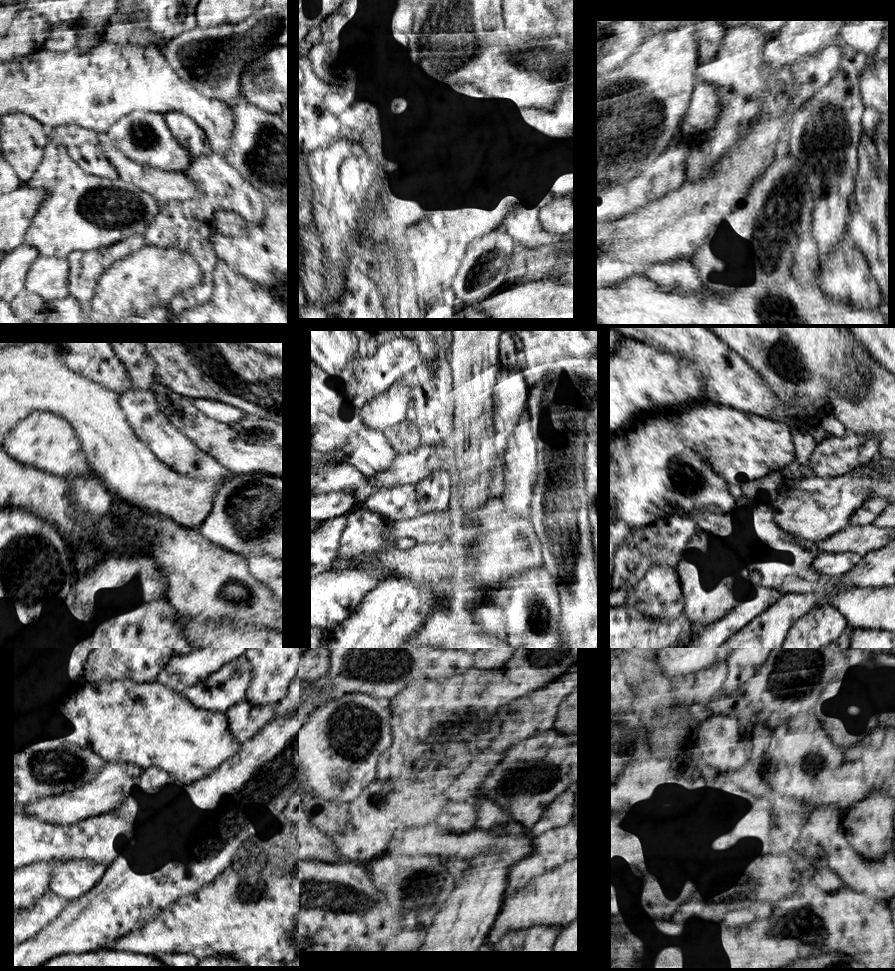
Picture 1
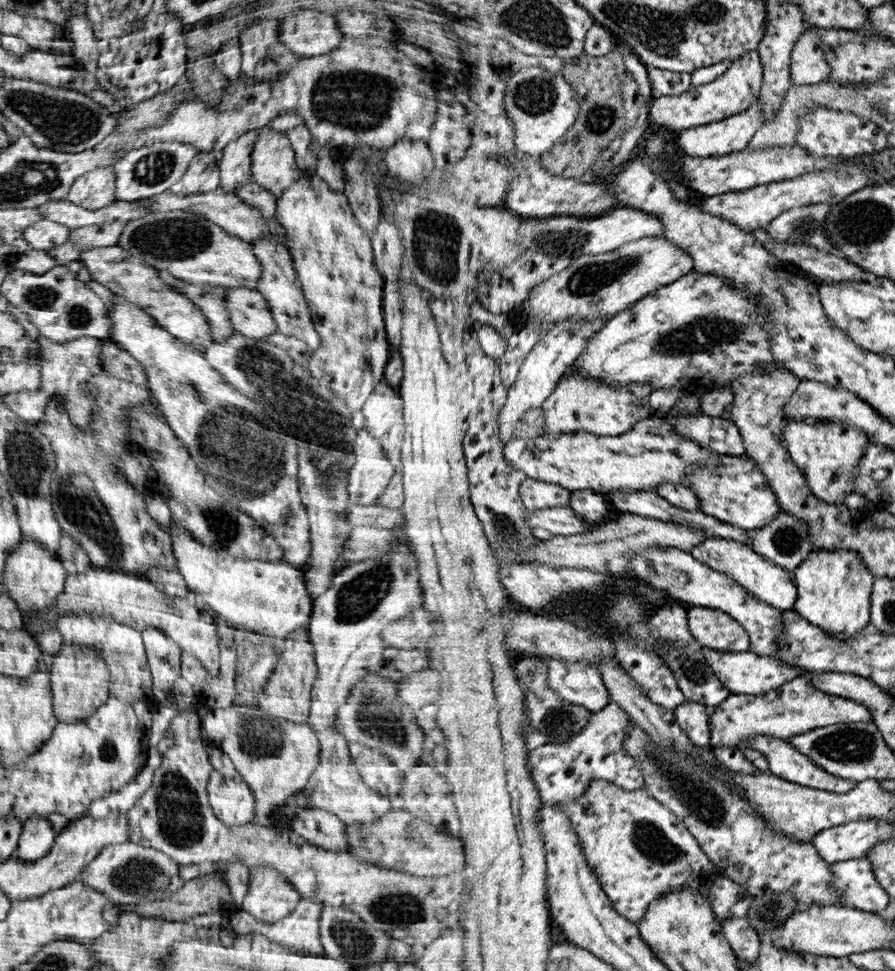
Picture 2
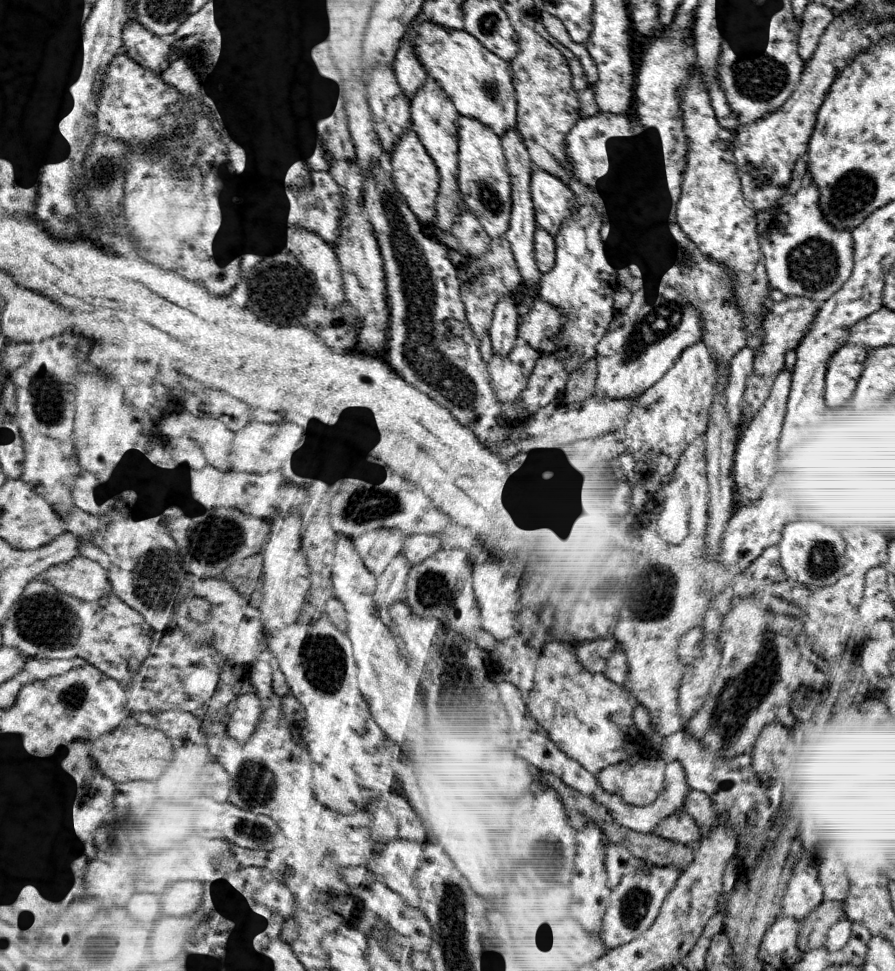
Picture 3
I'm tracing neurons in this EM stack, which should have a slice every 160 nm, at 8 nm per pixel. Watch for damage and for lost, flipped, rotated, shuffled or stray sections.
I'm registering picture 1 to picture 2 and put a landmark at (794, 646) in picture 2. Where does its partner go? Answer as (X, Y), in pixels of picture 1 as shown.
(120, 648)

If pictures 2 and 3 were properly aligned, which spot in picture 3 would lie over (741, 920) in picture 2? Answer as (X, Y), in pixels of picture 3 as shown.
(142, 34)

